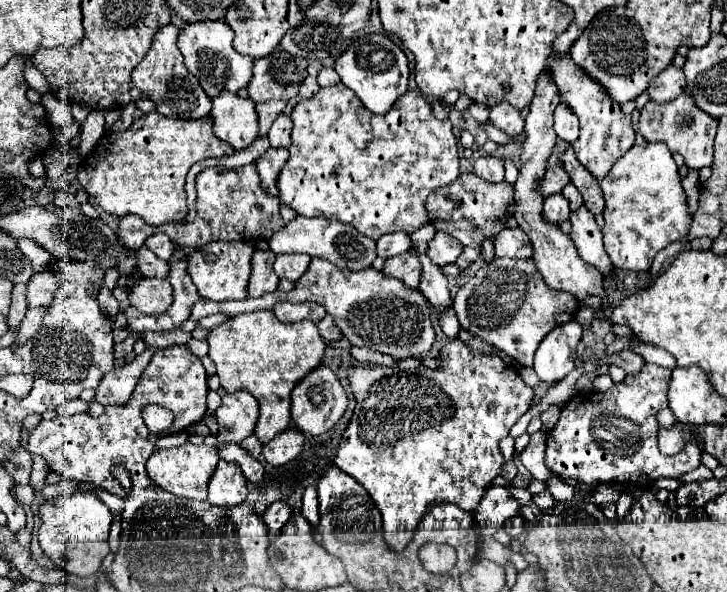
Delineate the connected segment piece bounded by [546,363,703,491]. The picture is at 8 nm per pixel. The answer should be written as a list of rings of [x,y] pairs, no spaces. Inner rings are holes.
[[[646,363],[638,375],[626,375],[624,381],[614,383],[608,391],[580,391],[568,403],[562,405],[562,415],[546,437],[546,467],[560,473],[564,479],[578,479],[588,487],[600,483],[618,483],[622,489],[646,491],[662,477],[682,477],[684,473],[696,469],[702,461],[703,450],[696,443],[688,443],[678,455],[664,457],[658,451],[658,411],[668,407],[668,385],[670,369]]]

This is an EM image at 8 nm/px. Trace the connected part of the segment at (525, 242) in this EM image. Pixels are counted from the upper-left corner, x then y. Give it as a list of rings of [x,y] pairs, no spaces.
[[[520,227],[502,229],[494,237],[494,249],[496,257],[532,257],[532,243]]]

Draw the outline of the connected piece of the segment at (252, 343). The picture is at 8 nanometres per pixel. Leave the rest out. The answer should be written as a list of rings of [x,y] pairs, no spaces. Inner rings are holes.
[[[270,309],[252,311],[252,313],[242,313],[242,315],[230,317],[226,323],[214,327],[208,333],[206,341],[210,345],[208,355],[216,363],[216,375],[220,377],[220,385],[228,393],[244,389],[244,391],[252,393],[258,399],[258,403],[260,403],[260,417],[258,417],[258,425],[256,425],[256,437],[260,439],[260,443],[270,441],[272,437],[282,433],[282,429],[292,425],[292,421],[290,421],[290,393],[292,393],[294,385],[308,371],[312,371],[316,365],[322,363],[324,349],[326,349],[320,333],[318,333],[318,329],[316,329],[316,325],[312,321],[282,323],[282,321],[278,321],[274,317],[274,313]]]

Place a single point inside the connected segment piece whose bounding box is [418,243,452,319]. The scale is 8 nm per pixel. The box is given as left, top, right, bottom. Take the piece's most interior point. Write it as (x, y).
(434, 287)

